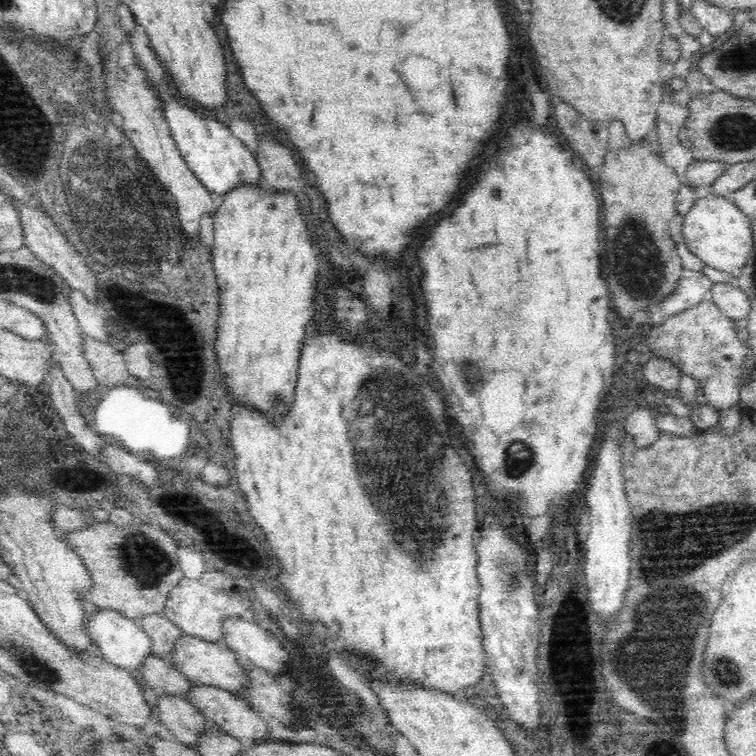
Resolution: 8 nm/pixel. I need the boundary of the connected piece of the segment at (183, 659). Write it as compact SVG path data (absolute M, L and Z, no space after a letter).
M181 634L169 645L167 660L172 665L172 670L196 684L211 684L231 692L246 684L246 677L236 663L237 656L220 642L208 642L197 636Z

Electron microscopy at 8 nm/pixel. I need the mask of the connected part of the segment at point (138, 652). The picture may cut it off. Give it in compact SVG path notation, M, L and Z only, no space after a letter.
M97 607L95 613L85 615L83 627L93 644L93 648L106 662L134 673L137 665L140 664L140 658L146 652L150 652L146 633L142 631L135 619L124 616L123 613L114 608Z

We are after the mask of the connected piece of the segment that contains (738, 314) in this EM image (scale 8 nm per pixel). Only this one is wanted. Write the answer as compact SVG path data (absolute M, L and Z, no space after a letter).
M715 283L709 299L714 301L726 316L737 321L747 318L751 311L749 296L738 285Z

